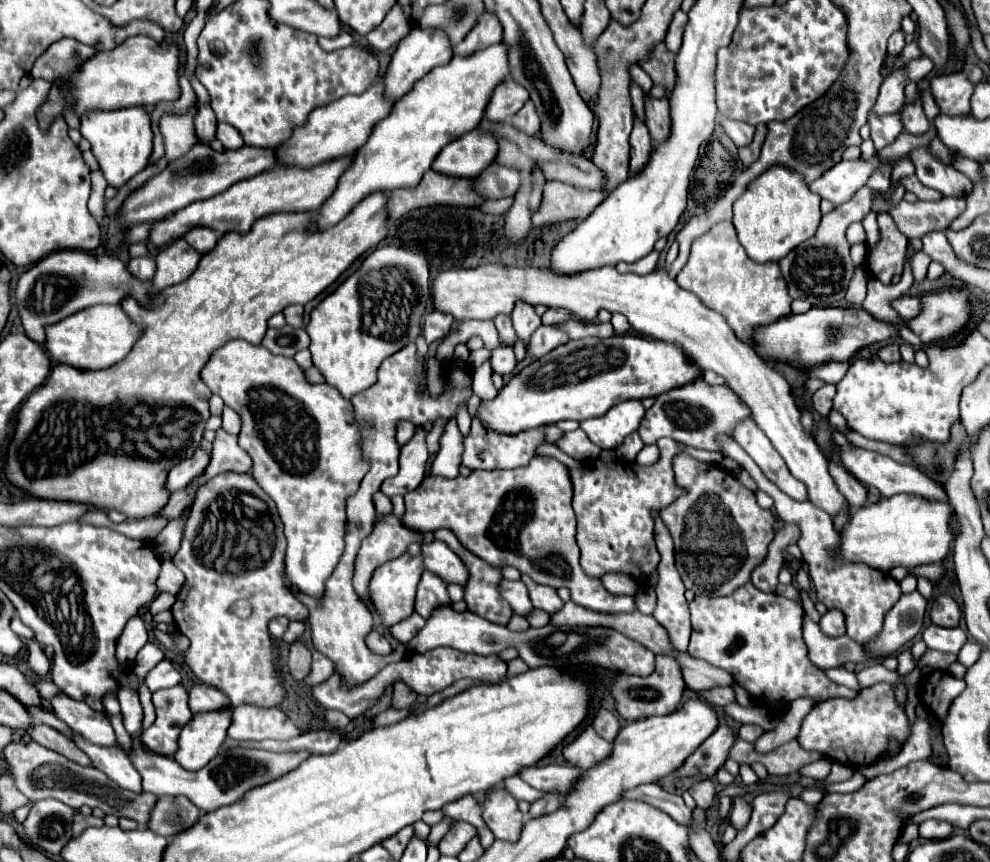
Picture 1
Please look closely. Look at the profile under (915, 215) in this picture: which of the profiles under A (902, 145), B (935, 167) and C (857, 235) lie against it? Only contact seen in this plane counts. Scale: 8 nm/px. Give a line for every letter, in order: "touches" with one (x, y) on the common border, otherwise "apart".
A: apart
B: touches (953, 196)
C: apart

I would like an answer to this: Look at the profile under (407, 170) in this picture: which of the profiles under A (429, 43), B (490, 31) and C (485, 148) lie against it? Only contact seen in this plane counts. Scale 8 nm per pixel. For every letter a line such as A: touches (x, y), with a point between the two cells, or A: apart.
A: touches (424, 76)
B: touches (478, 49)
C: touches (449, 144)

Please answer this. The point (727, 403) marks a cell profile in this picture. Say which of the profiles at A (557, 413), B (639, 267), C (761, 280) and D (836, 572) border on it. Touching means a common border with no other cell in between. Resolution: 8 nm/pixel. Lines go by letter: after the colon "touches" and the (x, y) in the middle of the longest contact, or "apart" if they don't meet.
A: touches (676, 387)
B: apart
C: apart
D: touches (716, 440)

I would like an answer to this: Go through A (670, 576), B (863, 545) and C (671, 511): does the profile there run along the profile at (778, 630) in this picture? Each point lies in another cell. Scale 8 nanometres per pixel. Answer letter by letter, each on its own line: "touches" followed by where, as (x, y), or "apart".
A: touches (691, 627)
B: apart
C: touches (723, 595)

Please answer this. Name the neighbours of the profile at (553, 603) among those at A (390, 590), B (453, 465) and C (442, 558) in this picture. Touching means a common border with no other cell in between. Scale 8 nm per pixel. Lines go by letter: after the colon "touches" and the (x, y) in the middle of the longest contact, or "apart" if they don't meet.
A: apart
B: apart
C: apart

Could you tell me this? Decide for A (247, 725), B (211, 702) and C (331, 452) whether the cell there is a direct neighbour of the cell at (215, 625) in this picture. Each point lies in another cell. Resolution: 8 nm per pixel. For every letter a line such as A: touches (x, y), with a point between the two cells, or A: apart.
A: touches (256, 705)
B: touches (217, 689)
C: touches (280, 519)

